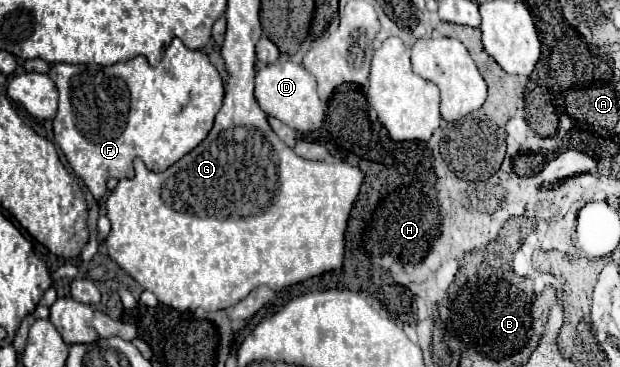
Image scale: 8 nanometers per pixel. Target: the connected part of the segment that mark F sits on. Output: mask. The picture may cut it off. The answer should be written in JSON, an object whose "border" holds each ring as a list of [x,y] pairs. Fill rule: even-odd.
{"border":[[[173,38],[157,66],[151,66],[145,56],[135,56],[111,66],[51,64],[49,76],[59,88],[59,108],[53,118],[53,140],[95,200],[105,194],[105,182],[109,176],[117,180],[133,176],[135,156],[141,156],[149,170],[163,172],[199,146],[213,128],[215,114],[221,110],[225,96],[223,80],[217,68],[209,62],[209,56],[201,50],[187,48],[179,38]]]}

